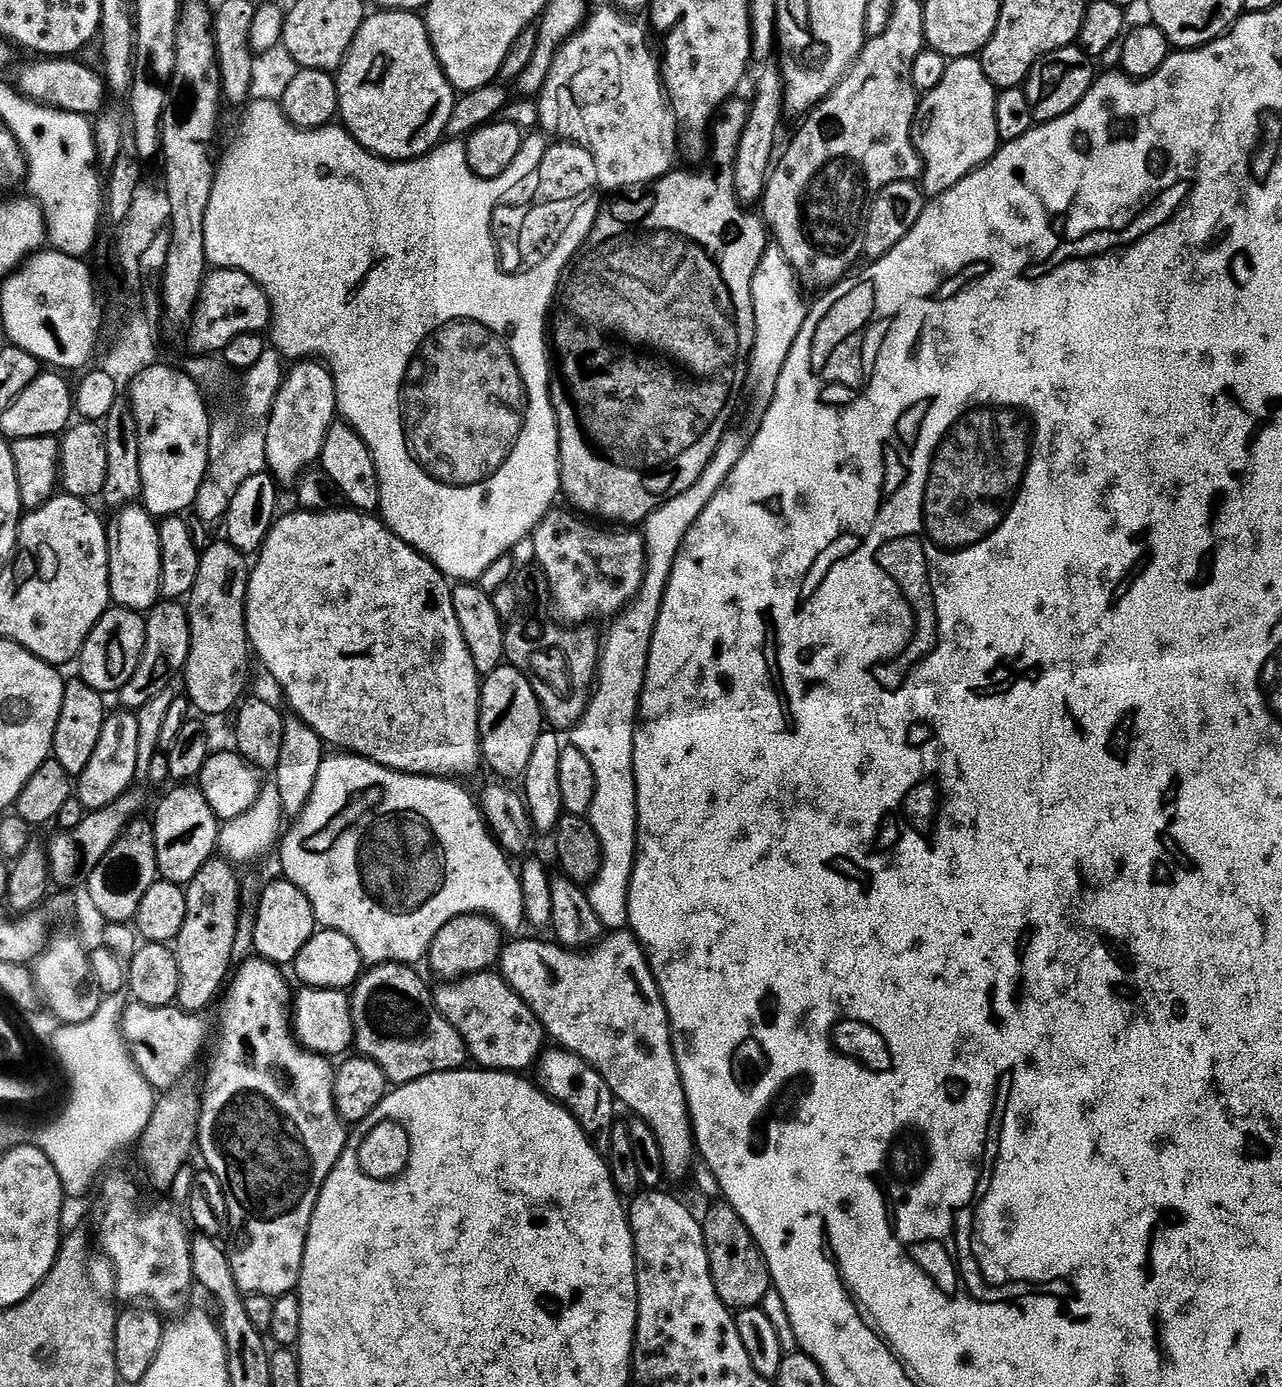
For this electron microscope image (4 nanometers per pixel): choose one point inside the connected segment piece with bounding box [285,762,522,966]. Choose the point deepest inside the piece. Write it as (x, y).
(425, 858)

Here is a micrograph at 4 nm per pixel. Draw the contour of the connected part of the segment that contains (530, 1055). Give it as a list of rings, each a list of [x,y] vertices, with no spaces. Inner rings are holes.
[[[495,971],[473,972],[440,982],[434,988],[434,1003],[450,1026],[458,1030],[469,1057],[473,1061],[476,1059],[481,1069],[520,1074],[525,1071],[523,1068],[530,1068],[537,1061],[542,1050],[542,1025],[528,1009],[528,1003],[521,1000],[504,977]]]

